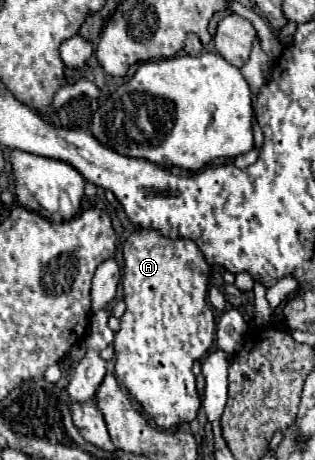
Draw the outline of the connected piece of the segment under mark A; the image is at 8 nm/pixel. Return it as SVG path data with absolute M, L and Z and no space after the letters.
M138 229L124 243L124 269L122 289L126 311L120 319L120 331L116 331L114 349L116 365L114 373L128 393L142 405L144 413L162 429L174 429L182 423L192 423L200 409L200 397L196 393L196 377L192 365L204 359L212 347L216 322L212 307L206 298L210 265L206 263L198 245L190 239L168 239L156 229Z

